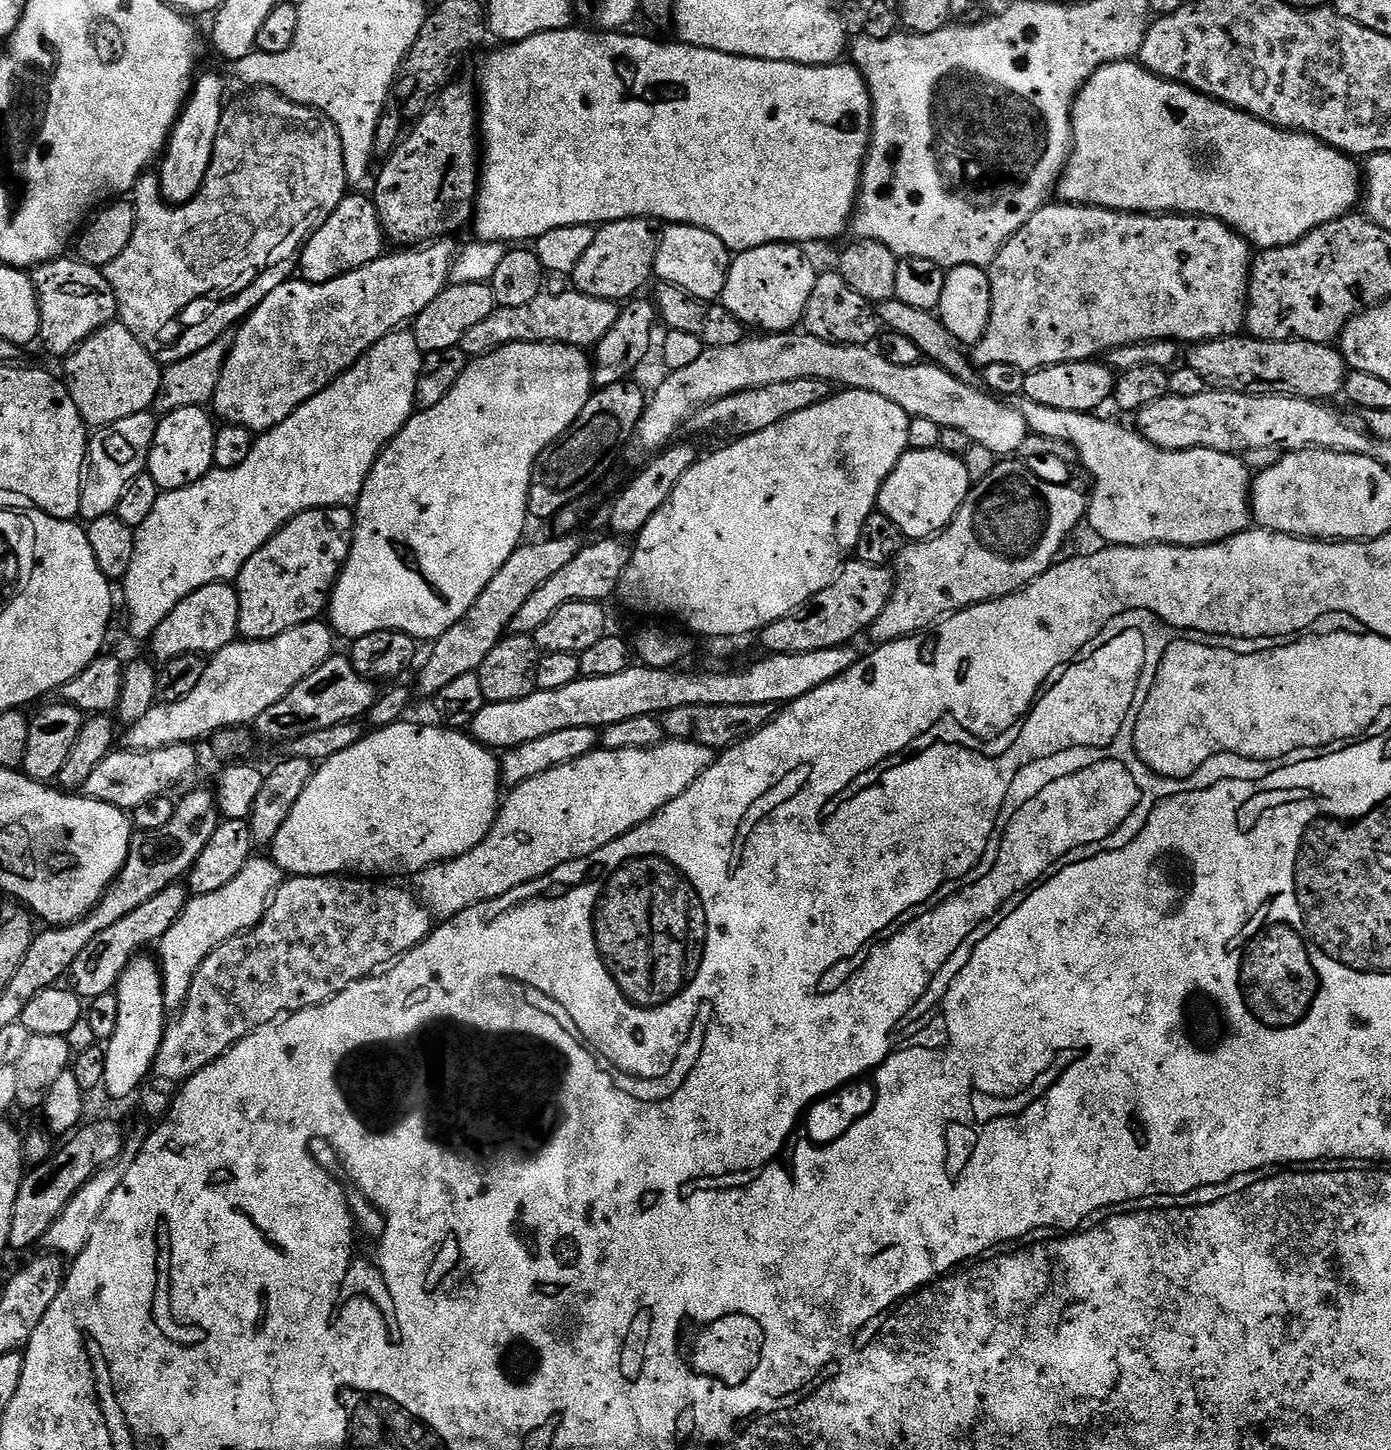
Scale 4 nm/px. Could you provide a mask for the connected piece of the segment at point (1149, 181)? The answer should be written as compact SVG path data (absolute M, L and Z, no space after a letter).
M1135 59L1116 60L1102 65L1093 73L1072 106L1072 149L1065 162L1064 171L1060 173L1058 185L1059 199L1066 204L1090 204L1093 208L1109 208L1115 212L1146 212L1149 214L1187 214L1190 216L1209 216L1211 220L1220 220L1227 228L1233 228L1239 236L1244 237L1249 245L1257 249L1281 248L1301 240L1310 230L1322 226L1326 222L1334 222L1338 218L1349 215L1352 208L1362 200L1362 168L1347 152L1340 152L1323 144L1316 136L1306 132L1289 132L1286 128L1276 128L1266 121L1251 116L1240 108L1223 104L1213 96L1207 96L1180 84L1176 80L1167 80Z

